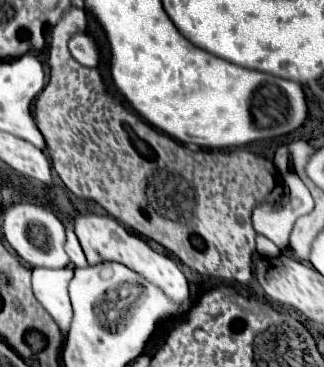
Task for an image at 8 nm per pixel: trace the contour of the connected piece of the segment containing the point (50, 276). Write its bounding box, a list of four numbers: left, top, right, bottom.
[32,266,74,330]

